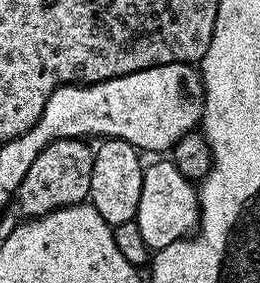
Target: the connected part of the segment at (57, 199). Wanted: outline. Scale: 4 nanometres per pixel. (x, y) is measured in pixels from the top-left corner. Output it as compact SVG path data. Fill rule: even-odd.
M77 137L50 141L37 159L29 163L29 171L25 171L25 179L19 181L17 194L17 209L24 218L43 217L70 205L82 205L90 198L95 149L87 145L86 140Z

